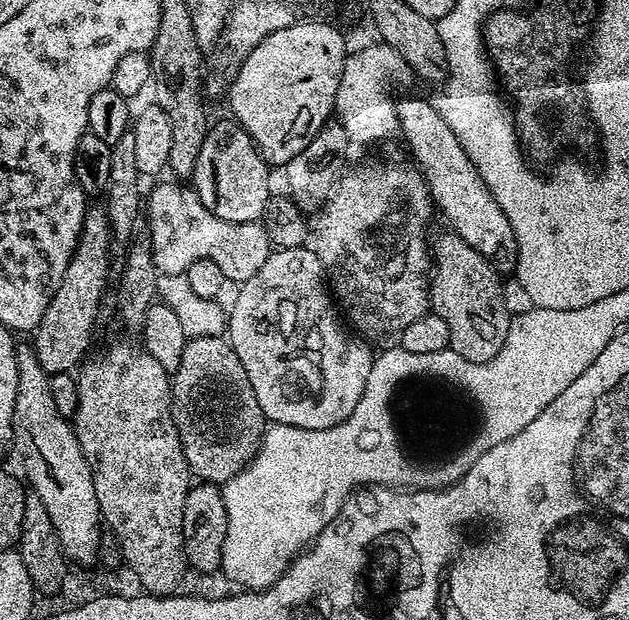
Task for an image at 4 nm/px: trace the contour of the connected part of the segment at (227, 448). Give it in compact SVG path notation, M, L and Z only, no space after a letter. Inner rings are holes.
M223 337L190 338L181 353L181 363L170 378L171 414L187 466L203 483L222 483L233 479L233 475L250 465L257 455L269 422L261 411L261 403L257 403L257 395L253 395L253 383L249 383L249 375L245 367L241 367L241 359L237 359L230 340Z

